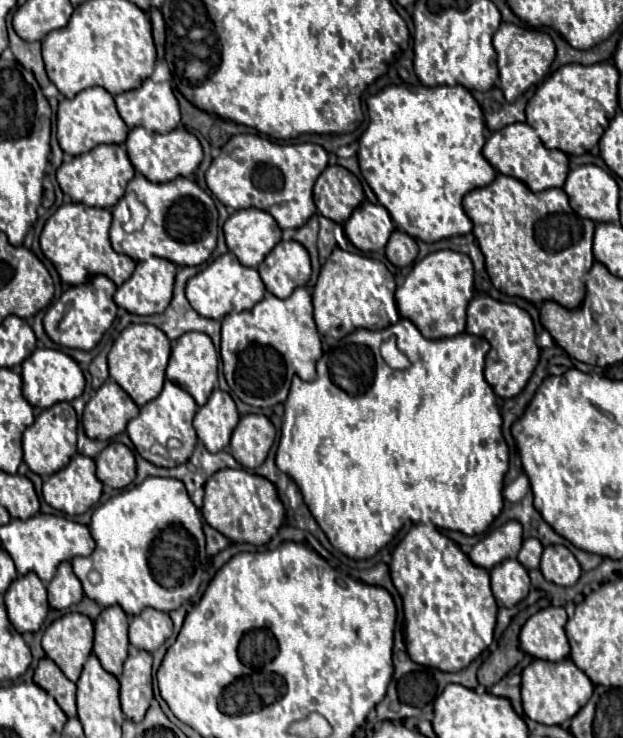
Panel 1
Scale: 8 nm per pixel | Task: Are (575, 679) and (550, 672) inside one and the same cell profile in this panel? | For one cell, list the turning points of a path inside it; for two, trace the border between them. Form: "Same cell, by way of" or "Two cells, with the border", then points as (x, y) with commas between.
Same cell, by way of (573, 679), (568, 674)

